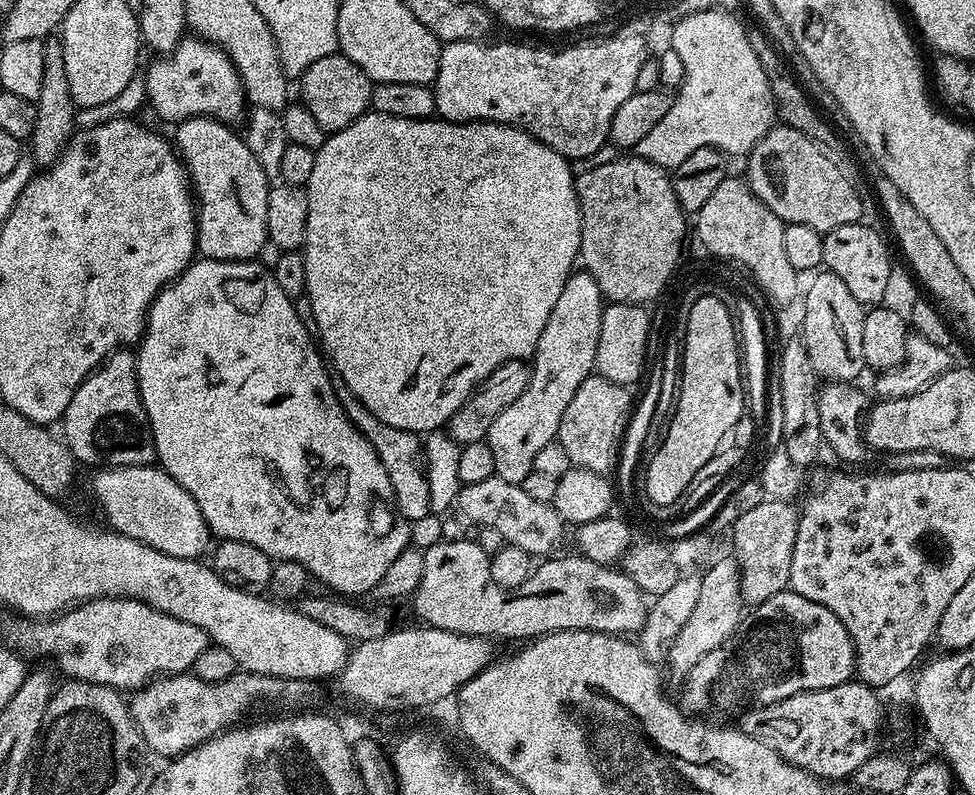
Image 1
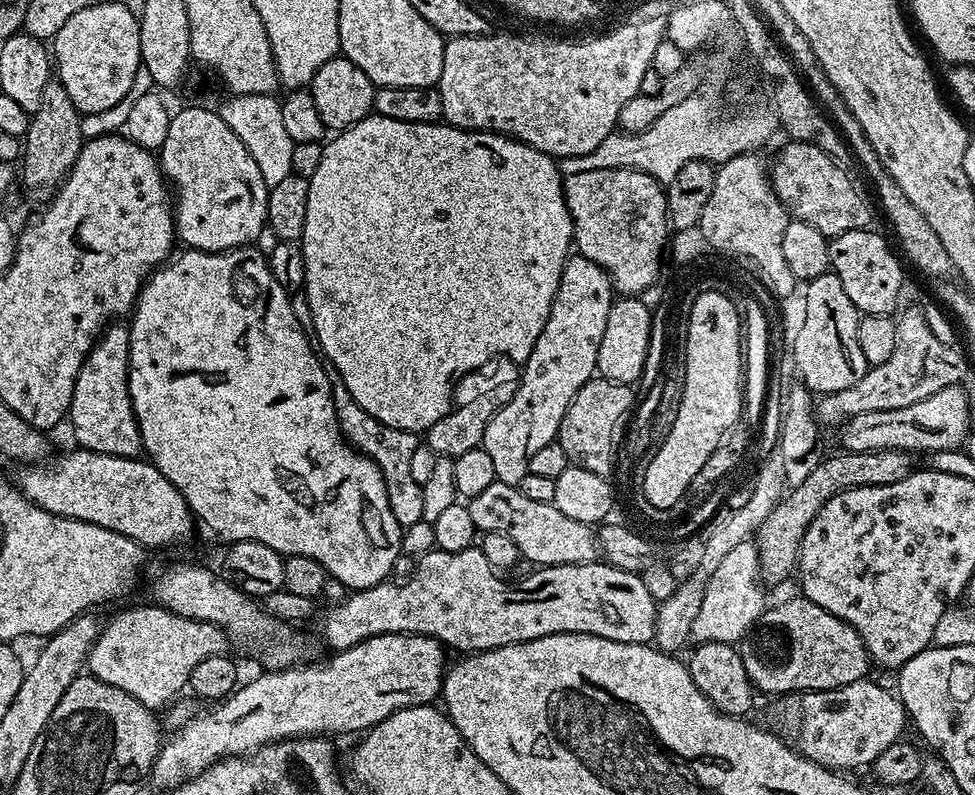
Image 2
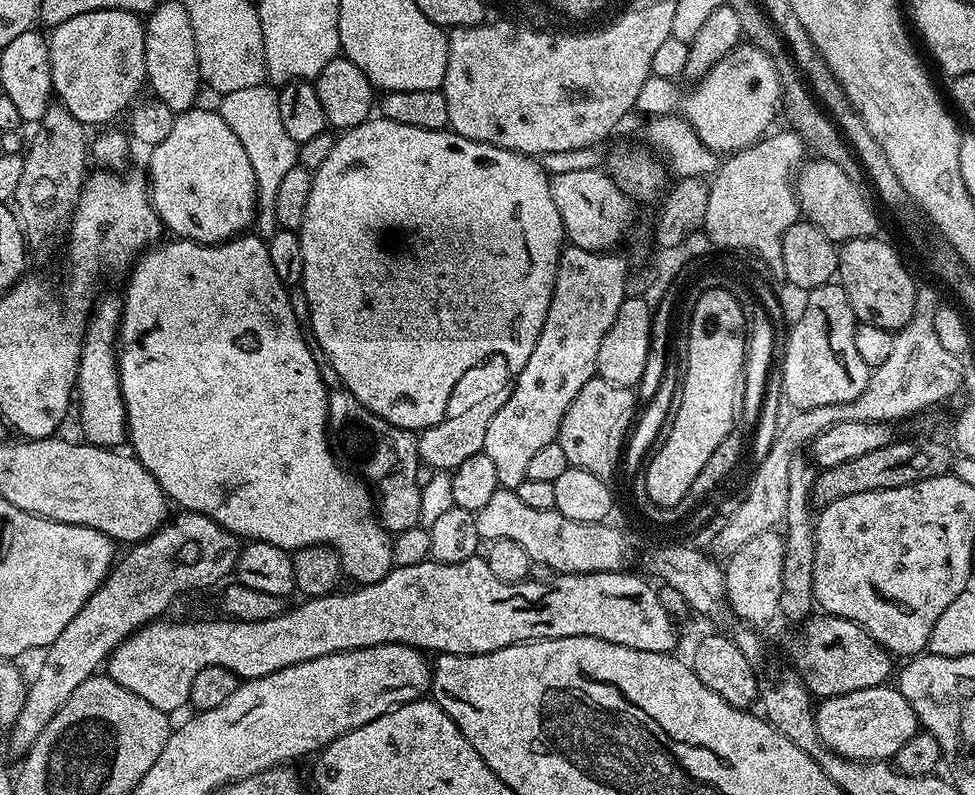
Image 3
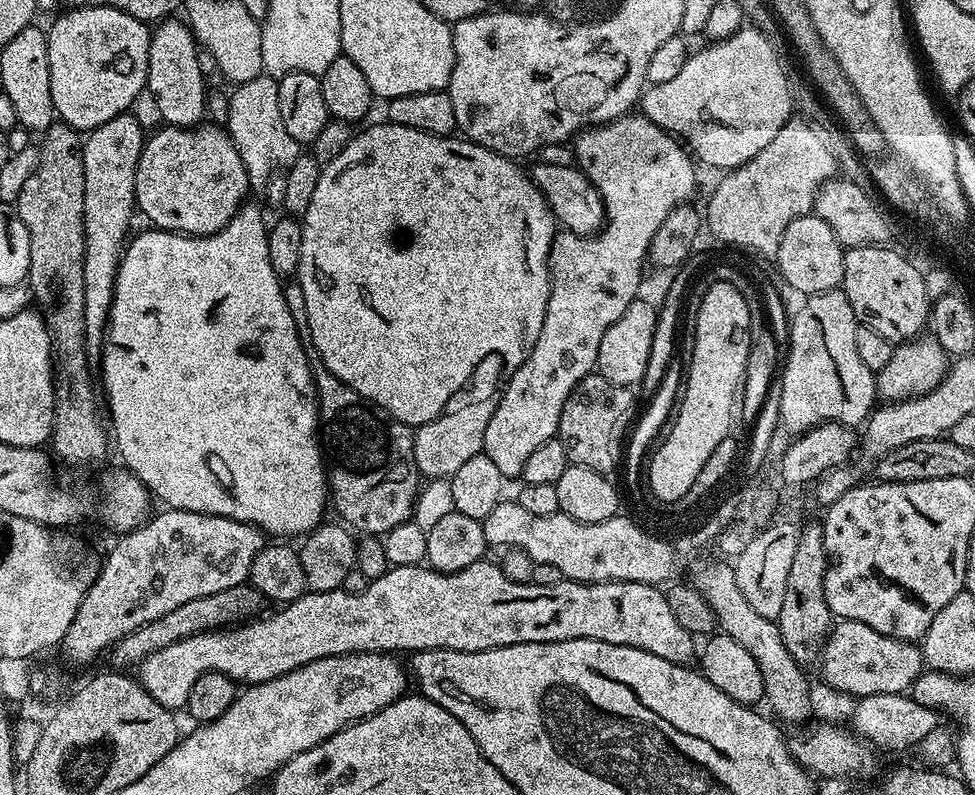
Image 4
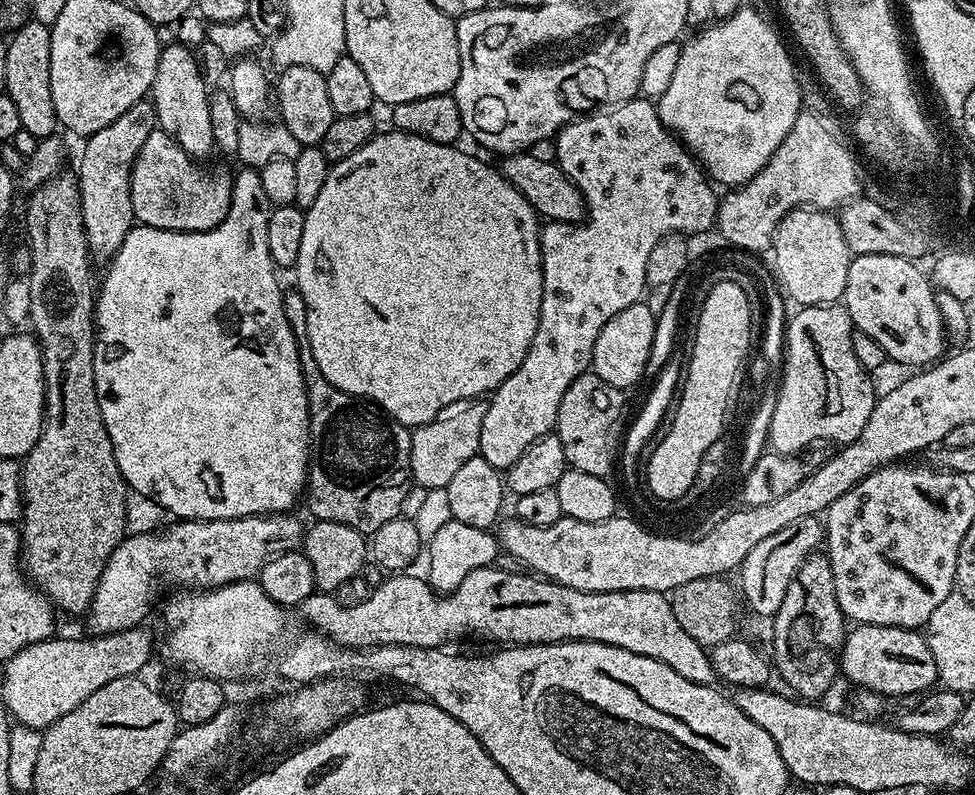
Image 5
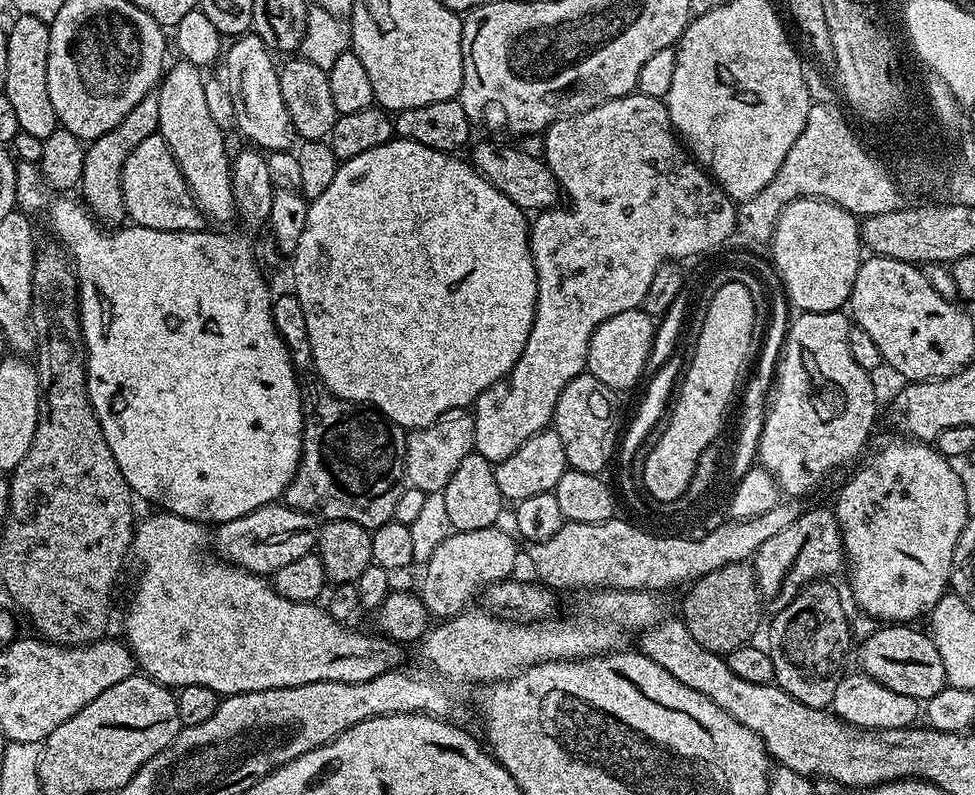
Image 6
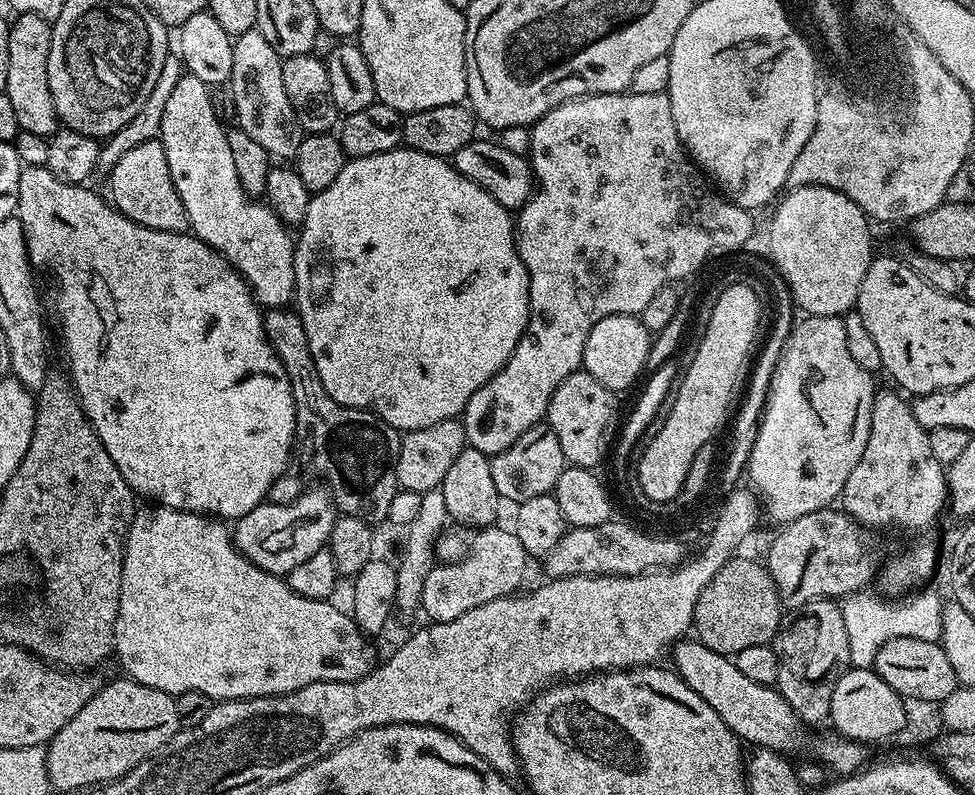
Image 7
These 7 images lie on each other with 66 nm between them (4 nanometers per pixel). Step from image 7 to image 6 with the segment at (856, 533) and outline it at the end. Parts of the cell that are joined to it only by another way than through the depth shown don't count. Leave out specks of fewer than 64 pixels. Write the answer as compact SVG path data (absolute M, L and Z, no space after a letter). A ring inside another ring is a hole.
M831 507L801 511L800 517L790 522L786 530L774 534L774 538L766 538L754 557L757 586L761 597L768 602L779 598L784 584L795 589L805 582L832 578L845 564L844 543L840 537L835 511Z

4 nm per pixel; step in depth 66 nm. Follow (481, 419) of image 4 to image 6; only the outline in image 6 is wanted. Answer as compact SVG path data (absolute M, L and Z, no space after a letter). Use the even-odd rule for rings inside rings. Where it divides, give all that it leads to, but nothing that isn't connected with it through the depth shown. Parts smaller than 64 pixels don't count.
M455 408L442 414L430 426L414 428L408 432L406 454L404 455L404 475L420 494L443 492L446 482L450 482L454 470L475 449L474 415L468 408Z

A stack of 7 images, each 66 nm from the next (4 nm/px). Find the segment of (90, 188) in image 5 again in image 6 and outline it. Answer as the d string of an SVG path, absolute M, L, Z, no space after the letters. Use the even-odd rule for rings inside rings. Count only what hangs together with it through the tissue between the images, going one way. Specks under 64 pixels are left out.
M155 91L146 94L114 130L106 130L98 139L91 141L84 150L82 178L78 185L79 195L87 204L89 212L99 223L105 226L120 226L125 223L126 213L122 202L122 166L126 166L126 158L141 144L145 138L157 135L160 130L158 122L158 98Z

